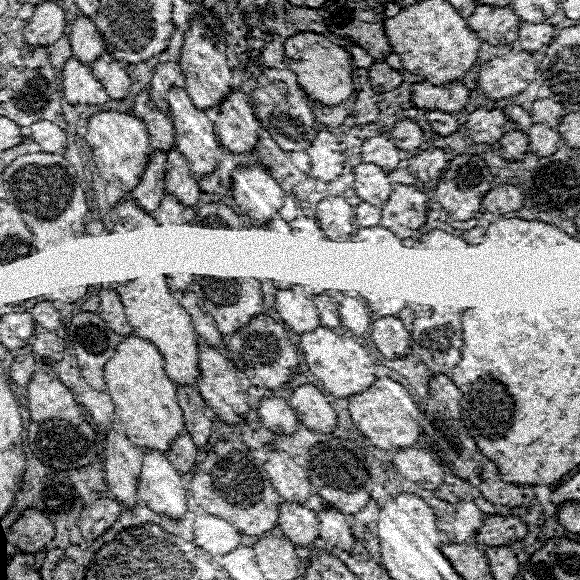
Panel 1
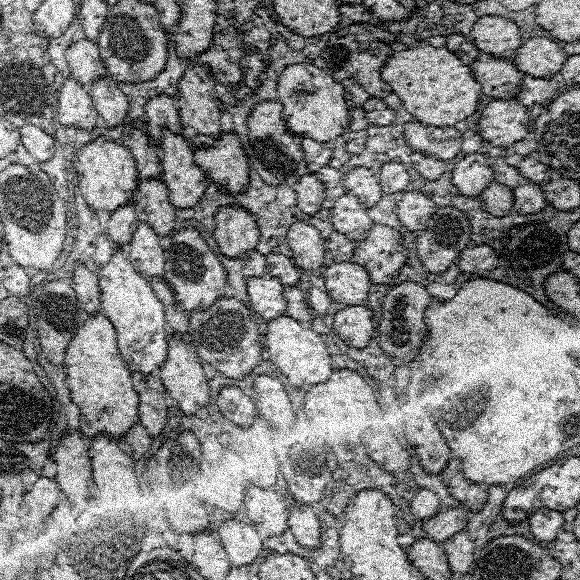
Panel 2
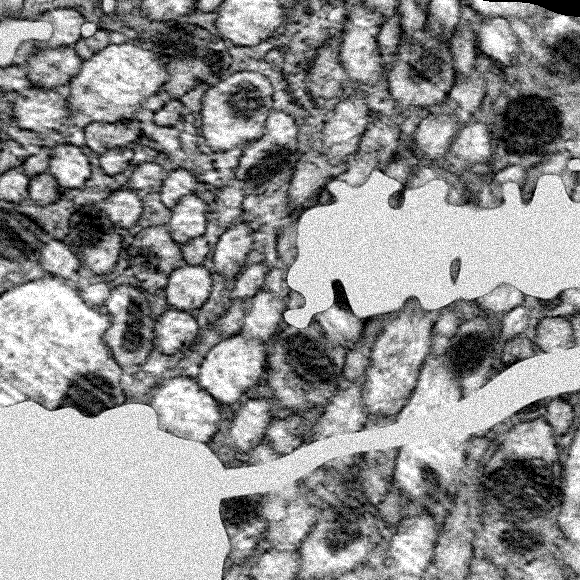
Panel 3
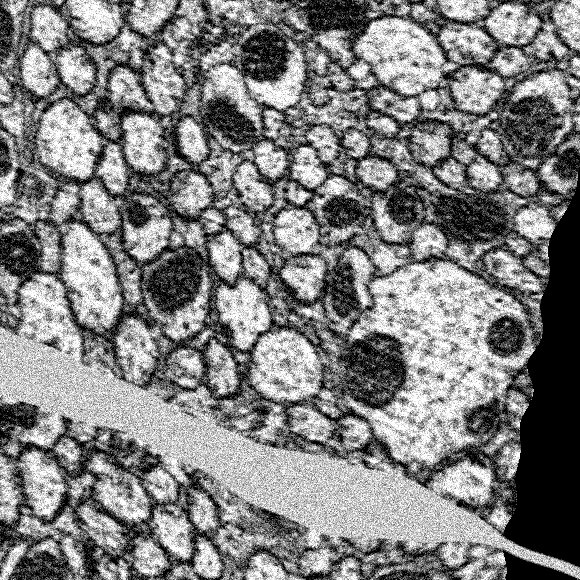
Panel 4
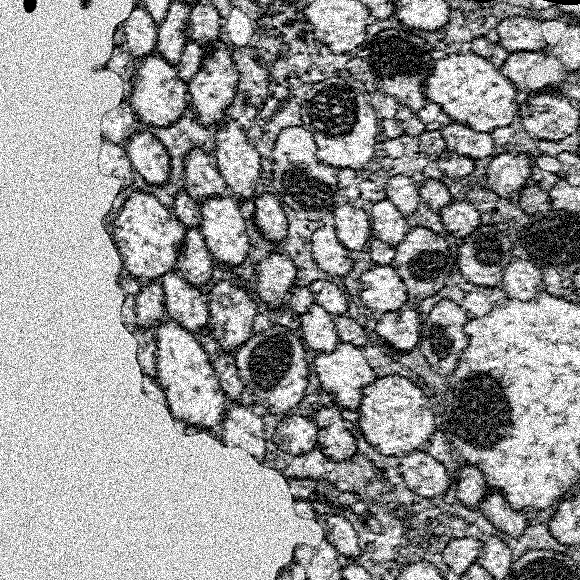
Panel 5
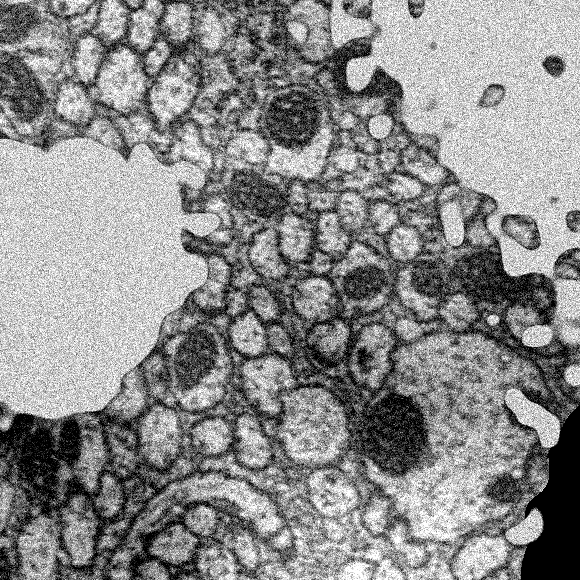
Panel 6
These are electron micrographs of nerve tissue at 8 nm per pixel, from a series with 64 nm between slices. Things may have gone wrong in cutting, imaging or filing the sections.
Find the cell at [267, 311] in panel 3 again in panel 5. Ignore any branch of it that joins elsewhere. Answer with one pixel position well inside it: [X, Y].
[318, 328]

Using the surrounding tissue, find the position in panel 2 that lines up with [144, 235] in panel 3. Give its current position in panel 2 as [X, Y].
[395, 235]

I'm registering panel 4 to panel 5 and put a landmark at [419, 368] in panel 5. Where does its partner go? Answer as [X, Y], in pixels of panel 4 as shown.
[318, 323]

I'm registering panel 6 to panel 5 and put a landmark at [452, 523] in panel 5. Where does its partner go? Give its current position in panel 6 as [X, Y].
[352, 542]

